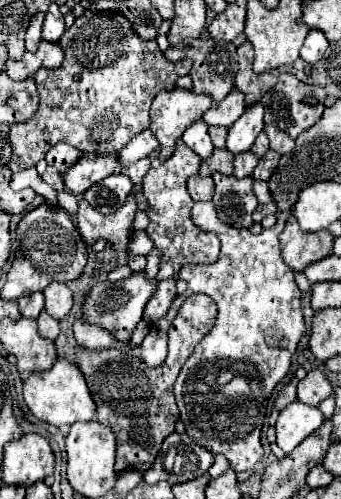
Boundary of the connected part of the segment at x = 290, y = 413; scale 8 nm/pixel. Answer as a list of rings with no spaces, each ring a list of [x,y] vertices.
[[[291,402],[285,410],[279,412],[275,430],[277,430],[277,444],[283,452],[293,452],[311,432],[315,432],[323,424],[325,416],[319,408],[307,406],[303,402]]]

